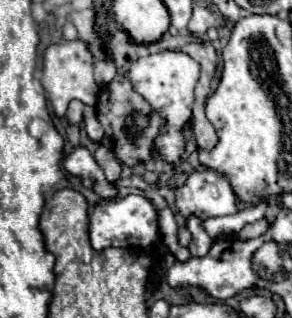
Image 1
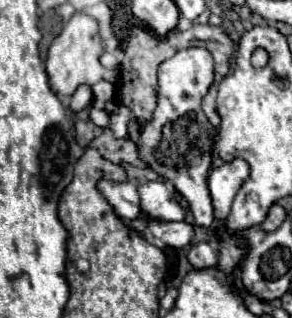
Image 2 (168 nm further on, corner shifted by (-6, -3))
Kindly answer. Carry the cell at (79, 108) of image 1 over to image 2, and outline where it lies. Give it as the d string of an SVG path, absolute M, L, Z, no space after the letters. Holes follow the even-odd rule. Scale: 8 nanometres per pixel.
M82 84L82 86L78 86L78 90L72 94L70 110L72 110L72 112L80 112L80 110L84 110L90 102L92 102L92 88L86 86L86 84Z

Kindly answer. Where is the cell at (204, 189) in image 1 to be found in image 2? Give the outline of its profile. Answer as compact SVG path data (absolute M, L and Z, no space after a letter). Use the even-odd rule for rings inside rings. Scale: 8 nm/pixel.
M234 158L232 162L224 162L222 166L210 170L208 186L214 204L214 216L218 220L226 220L234 196L240 190L240 186L248 180L248 176L250 176L250 166L242 158Z

